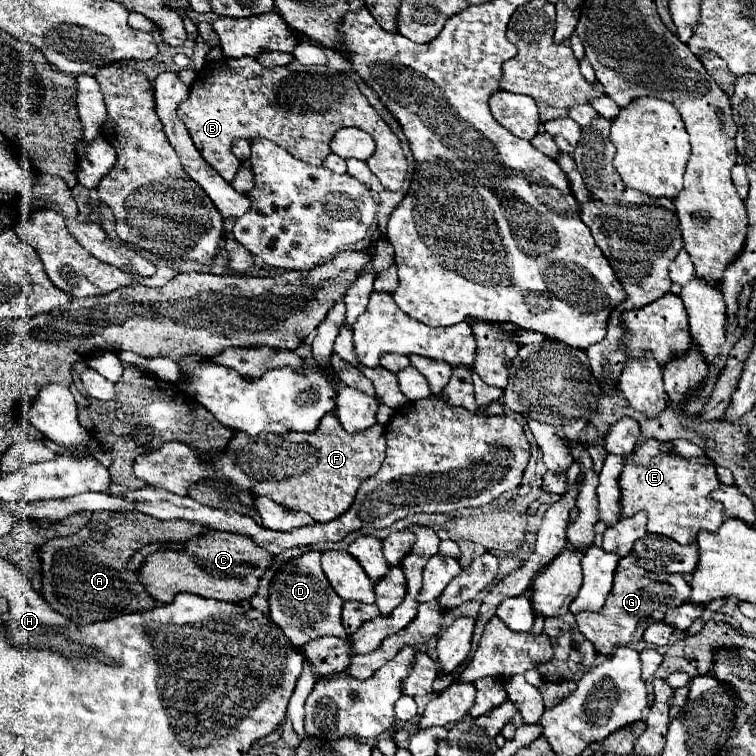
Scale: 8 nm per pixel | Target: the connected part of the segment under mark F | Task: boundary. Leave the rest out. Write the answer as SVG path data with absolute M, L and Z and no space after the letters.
M328 413L320 419L316 431L308 431L308 433L286 433L286 435L260 433L256 437L250 437L244 431L236 431L234 437L228 441L226 449L216 455L202 455L200 451L194 451L190 445L182 441L168 441L162 443L156 451L136 457L132 471L146 485L166 489L176 495L188 495L188 489L200 481L222 481L228 483L232 489L236 489L236 493L248 491L254 497L264 495L280 505L306 511L314 521L328 523L350 509L360 483L376 475L384 457L386 457L386 437L382 425L374 425L368 431L362 431L360 435L348 435L340 427L336 415Z

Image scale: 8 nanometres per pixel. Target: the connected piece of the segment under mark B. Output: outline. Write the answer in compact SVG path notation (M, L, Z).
M252 57L208 61L198 71L190 97L178 107L178 115L188 127L200 155L228 183L234 179L238 169L238 161L230 151L234 139L266 137L296 159L310 165L322 165L330 153L330 139L342 127L358 127L372 135L376 151L368 159L368 167L384 189L398 191L406 179L408 163L398 137L370 107L356 83L344 75L322 77L292 73L288 67L266 69Z

